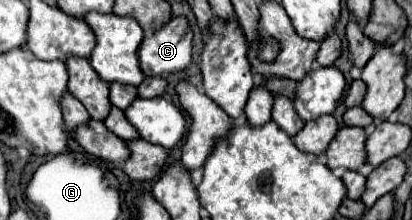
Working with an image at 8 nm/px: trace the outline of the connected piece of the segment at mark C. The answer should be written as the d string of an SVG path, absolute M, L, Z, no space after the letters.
M172 18L162 30L146 34L138 48L144 76L168 76L192 62L192 30L186 18Z

